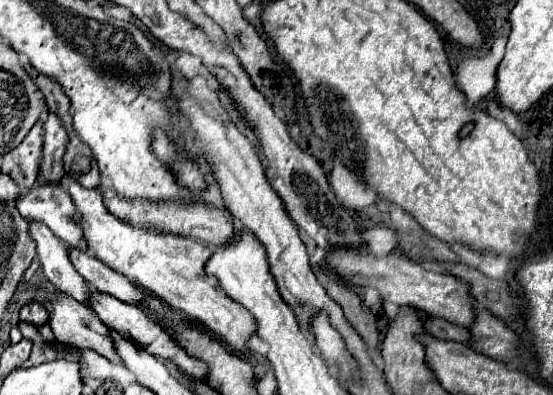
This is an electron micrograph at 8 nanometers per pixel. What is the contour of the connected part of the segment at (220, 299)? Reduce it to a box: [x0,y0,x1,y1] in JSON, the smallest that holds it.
[60,174,256,350]

